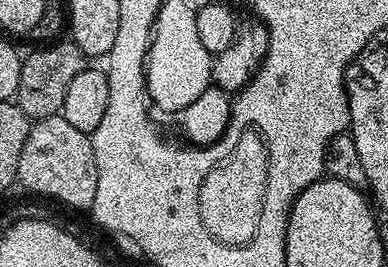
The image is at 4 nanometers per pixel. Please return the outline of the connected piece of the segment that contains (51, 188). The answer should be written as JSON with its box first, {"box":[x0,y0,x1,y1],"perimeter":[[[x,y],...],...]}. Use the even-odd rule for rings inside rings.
{"box":[16,114,98,208],"perimeter":[[[63,114],[33,122],[18,161],[16,178],[19,186],[37,191],[40,194],[37,196],[49,195],[68,207],[91,208],[94,193],[98,193],[98,165],[94,161],[90,136],[74,129],[74,125],[70,125]]]}

